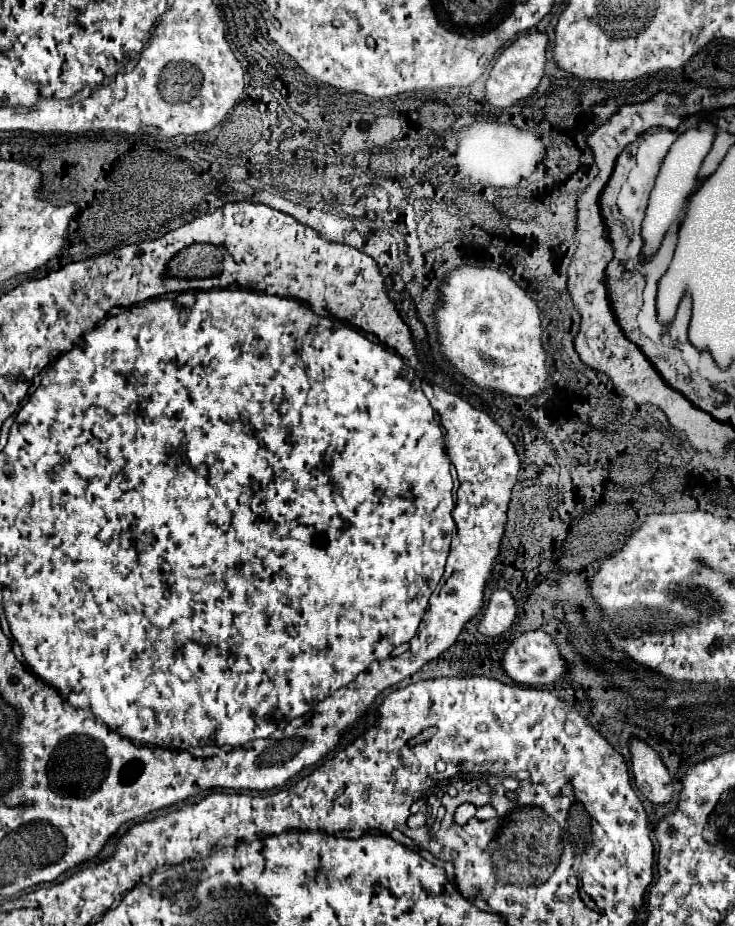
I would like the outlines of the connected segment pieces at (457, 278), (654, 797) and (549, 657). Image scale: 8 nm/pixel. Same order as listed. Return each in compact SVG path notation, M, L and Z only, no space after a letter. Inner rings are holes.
M463 266L451 272L445 282L439 286L443 304L437 308L437 326L439 340L445 358L469 380L477 386L505 392L511 396L529 398L547 390L547 368L545 368L545 352L541 346L541 320L537 302L527 296L523 288L519 288L505 272L493 268L477 268Z
M631 736L629 740L631 750L631 766L635 784L641 790L641 794L651 800L653 804L665 804L673 796L671 776L661 762L659 754L639 736Z
M533 630L533 632L525 632L519 638L513 640L513 644L505 650L503 654L503 668L507 670L507 674L521 684L529 684L529 686L545 686L545 684L553 684L561 678L565 678L569 674L569 664L567 660L559 654L559 646L555 644L555 638L543 630Z

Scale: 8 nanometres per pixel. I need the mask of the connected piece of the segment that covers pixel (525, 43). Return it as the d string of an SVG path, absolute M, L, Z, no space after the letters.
M531 30L527 34L521 34L511 46L507 46L501 52L501 56L497 58L497 62L489 74L489 80L487 80L487 100L493 106L499 106L499 108L513 106L519 100L527 98L537 88L539 80L545 74L547 44L549 44L549 36L545 32Z

